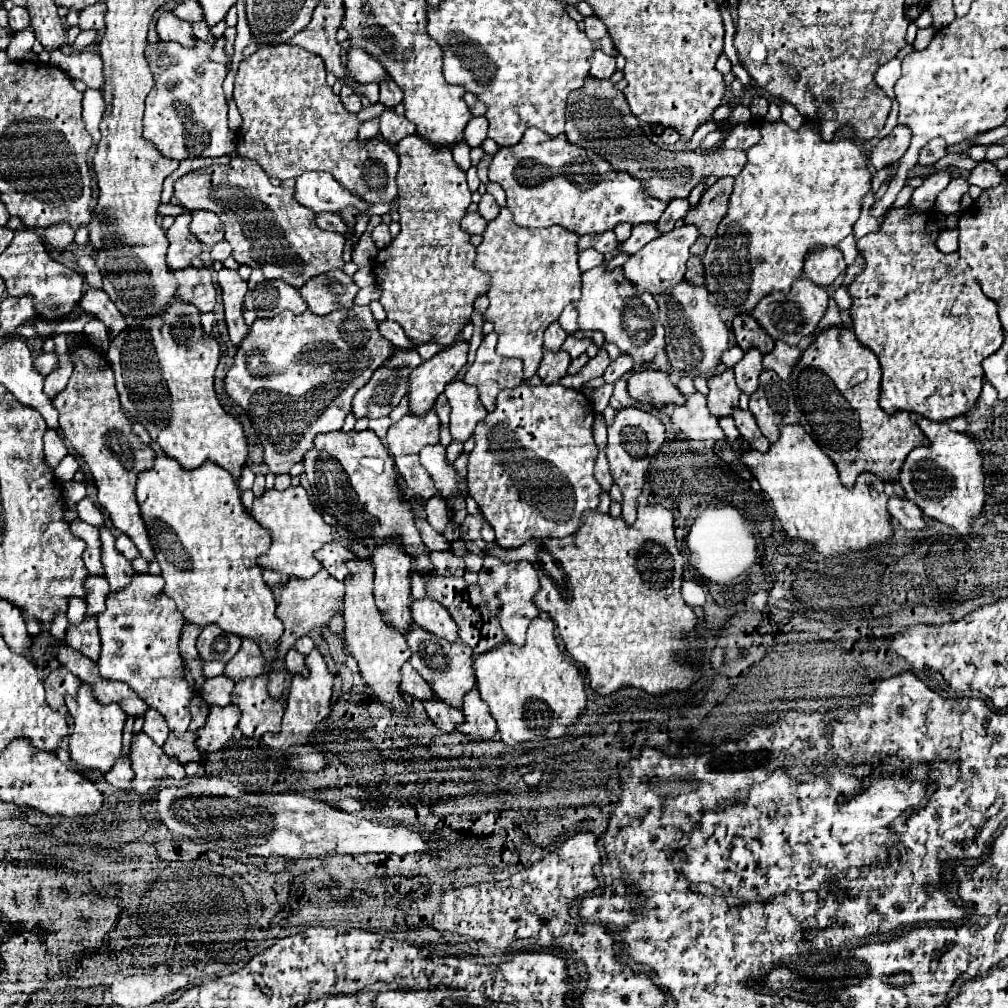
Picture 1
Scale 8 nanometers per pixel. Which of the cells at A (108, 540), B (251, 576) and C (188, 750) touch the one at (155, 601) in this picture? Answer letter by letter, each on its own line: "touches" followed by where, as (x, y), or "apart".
A: touches (126, 586)
B: touches (171, 599)
C: touches (179, 736)

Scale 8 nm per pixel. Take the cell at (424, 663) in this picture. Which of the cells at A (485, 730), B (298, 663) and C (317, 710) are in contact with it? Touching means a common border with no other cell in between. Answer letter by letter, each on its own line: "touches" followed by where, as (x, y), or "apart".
A: touches (465, 695)
B: apart
C: apart

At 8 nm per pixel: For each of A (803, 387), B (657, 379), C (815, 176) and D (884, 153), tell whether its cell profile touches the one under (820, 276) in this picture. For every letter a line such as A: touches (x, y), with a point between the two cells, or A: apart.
A: apart
B: apart
C: touches (812, 252)
D: apart

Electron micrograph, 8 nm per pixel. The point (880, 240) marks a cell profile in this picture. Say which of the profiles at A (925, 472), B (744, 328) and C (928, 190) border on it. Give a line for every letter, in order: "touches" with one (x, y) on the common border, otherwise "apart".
A: touches (933, 420)
B: apart
C: touches (918, 211)

